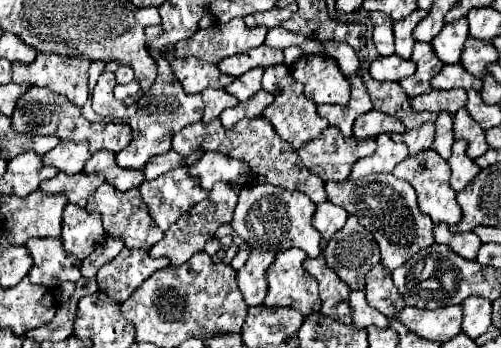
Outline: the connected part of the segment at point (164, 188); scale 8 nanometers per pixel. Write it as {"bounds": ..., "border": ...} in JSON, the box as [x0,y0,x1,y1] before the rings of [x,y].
{"bounds":[139,168,207,232],"border":[[[175,168],[151,182],[139,186],[141,198],[149,206],[149,214],[155,224],[165,232],[175,220],[181,218],[191,206],[207,198],[207,190],[191,178],[189,168]]]}

